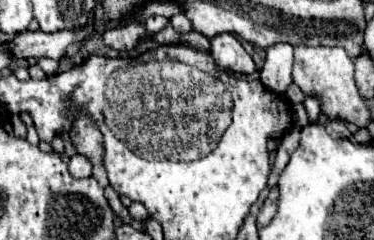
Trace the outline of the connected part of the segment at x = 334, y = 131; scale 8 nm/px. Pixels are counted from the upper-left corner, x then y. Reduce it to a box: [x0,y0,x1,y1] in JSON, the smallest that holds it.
[327,121,351,137]

